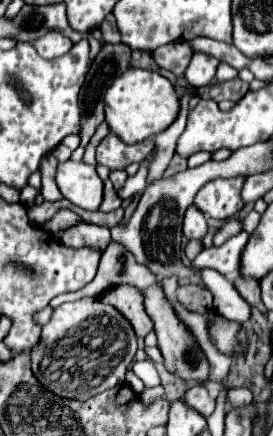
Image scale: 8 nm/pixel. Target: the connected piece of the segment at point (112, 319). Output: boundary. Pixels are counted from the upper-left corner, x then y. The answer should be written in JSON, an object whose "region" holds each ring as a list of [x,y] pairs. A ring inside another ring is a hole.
{"region":[[[81,298],[75,302],[61,304],[59,308],[53,310],[51,320],[41,330],[39,344],[31,350],[31,360],[33,360],[35,378],[47,390],[51,390],[53,394],[63,396],[63,398],[87,400],[99,392],[105,392],[105,390],[125,382],[125,372],[135,356],[135,350],[137,350],[135,332],[133,332],[131,324],[127,324],[127,320],[123,320],[123,316],[119,316],[119,312],[115,312],[115,308],[111,308],[107,304],[99,304],[99,298]]]}

